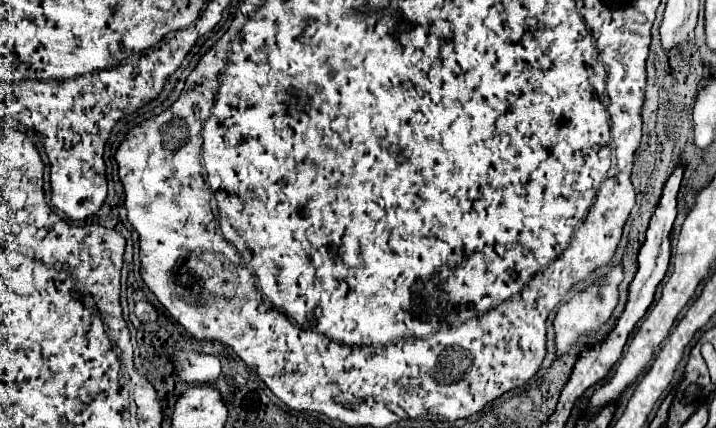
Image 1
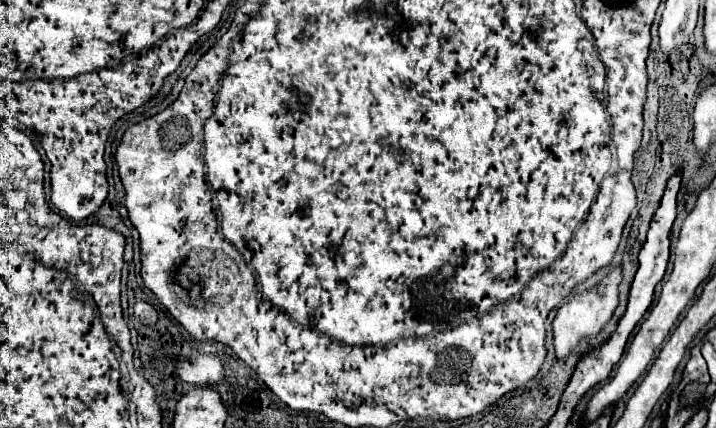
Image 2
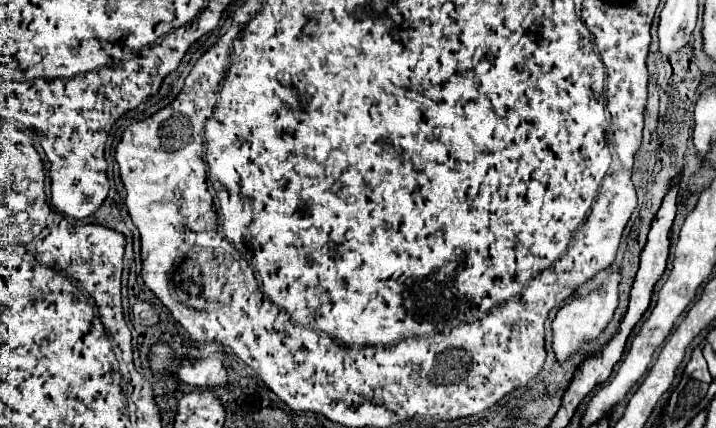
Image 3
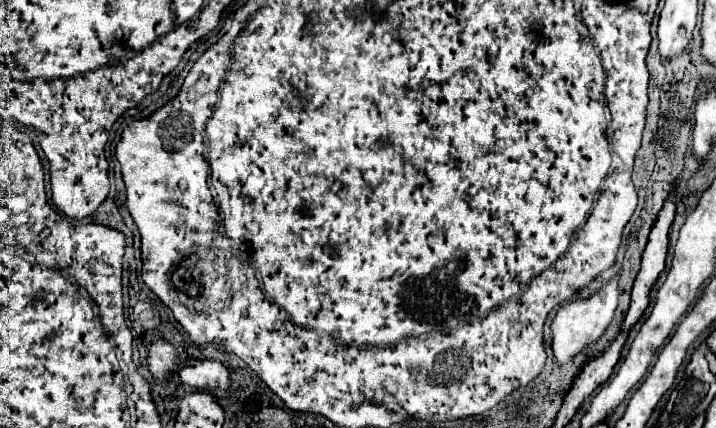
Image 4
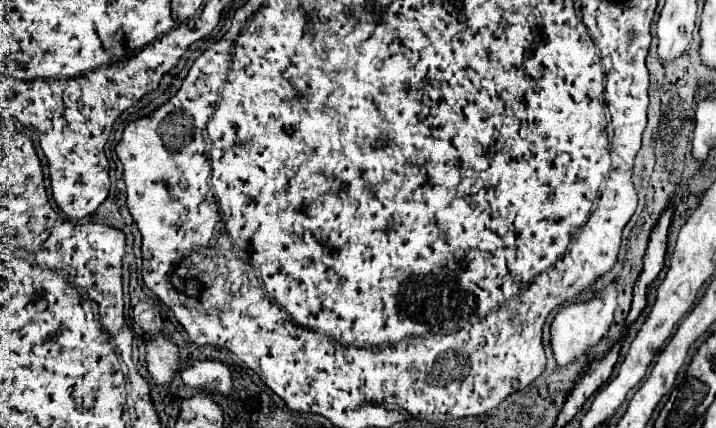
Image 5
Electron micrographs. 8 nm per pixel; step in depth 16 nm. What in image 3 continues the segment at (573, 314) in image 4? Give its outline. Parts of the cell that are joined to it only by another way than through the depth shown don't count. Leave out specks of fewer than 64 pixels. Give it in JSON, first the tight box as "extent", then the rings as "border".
{"extent":[552,272,620,364],"border":[[[616,272],[608,278],[608,282],[602,284],[600,290],[590,292],[588,296],[576,296],[558,310],[558,314],[552,322],[552,336],[554,336],[552,348],[554,348],[556,360],[560,364],[570,360],[570,356],[576,354],[584,344],[588,344],[590,340],[596,340],[604,332],[604,328],[612,320],[614,310],[618,306],[618,282],[620,282],[620,274]]]}

